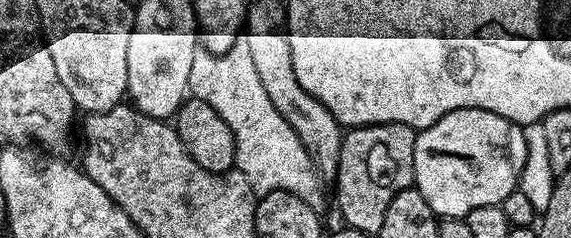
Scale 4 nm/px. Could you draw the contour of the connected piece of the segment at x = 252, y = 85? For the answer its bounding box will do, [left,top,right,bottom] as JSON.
[188,45,324,213]

